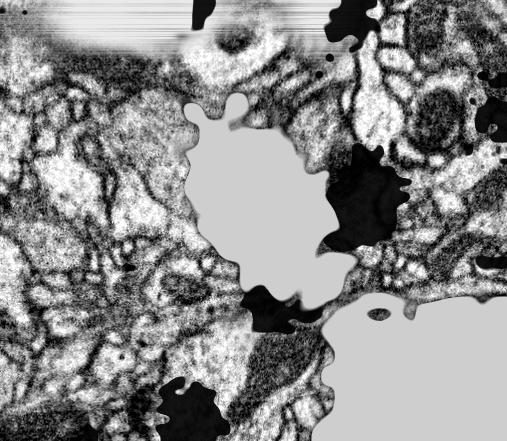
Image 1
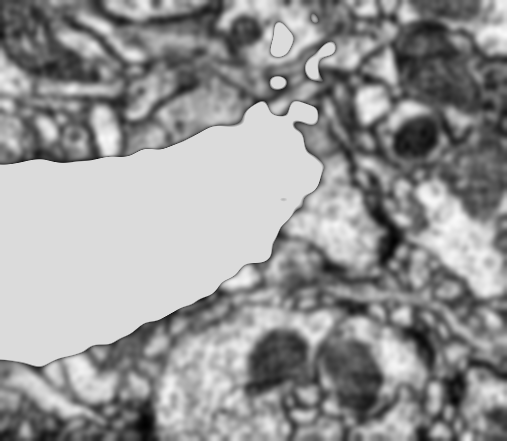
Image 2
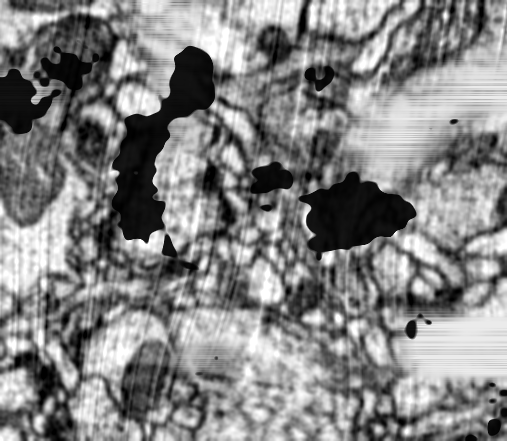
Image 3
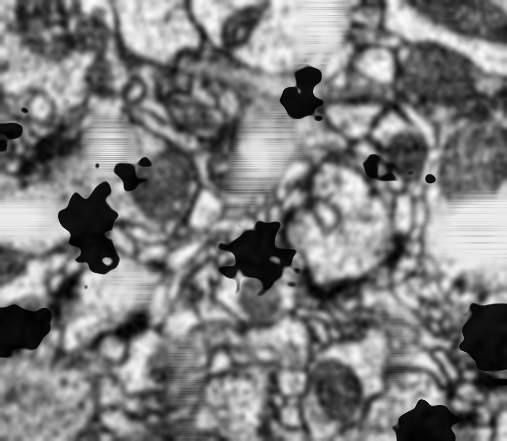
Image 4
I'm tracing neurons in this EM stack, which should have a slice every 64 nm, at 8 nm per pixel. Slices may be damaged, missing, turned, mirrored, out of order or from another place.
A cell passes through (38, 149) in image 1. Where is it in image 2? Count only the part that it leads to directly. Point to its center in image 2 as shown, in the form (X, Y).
(49, 131)

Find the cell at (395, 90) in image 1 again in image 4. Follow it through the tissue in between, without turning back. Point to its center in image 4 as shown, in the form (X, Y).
(352, 120)

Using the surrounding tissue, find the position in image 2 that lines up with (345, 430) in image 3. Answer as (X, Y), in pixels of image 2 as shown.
(166, 425)

